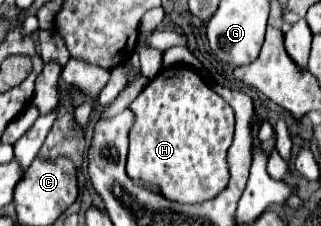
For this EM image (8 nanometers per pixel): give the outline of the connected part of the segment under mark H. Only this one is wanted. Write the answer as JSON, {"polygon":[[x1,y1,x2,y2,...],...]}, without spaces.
{"polygon":[[179,64,161,70,161,74,145,86,145,90,129,104,129,108,135,112,135,124,129,132,131,144,127,156,127,174,135,184,157,188,165,198,181,204,205,202,215,198,227,186,229,168,225,156,233,142,235,112,195,70]]}

